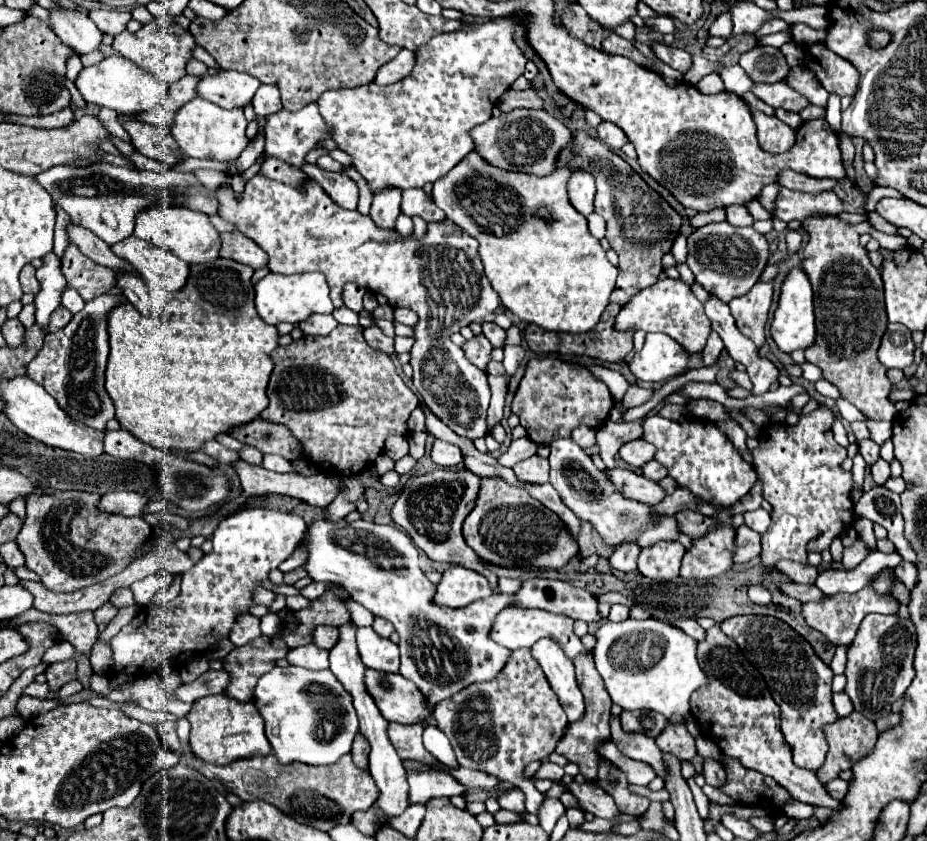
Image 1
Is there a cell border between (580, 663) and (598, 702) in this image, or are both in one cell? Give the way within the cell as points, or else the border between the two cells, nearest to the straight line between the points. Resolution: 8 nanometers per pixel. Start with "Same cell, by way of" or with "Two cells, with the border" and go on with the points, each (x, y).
Same cell, by way of (595, 681)

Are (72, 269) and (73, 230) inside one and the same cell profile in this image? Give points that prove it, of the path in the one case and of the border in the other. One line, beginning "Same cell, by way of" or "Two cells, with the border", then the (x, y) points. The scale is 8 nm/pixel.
Two cells, with the border (70, 243), (77, 245), (79, 250), (87, 258), (93, 260), (93, 262), (114, 269)

